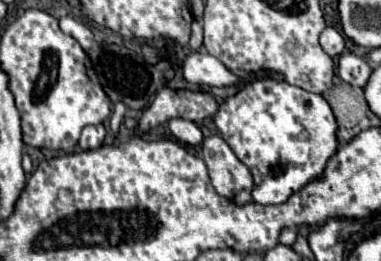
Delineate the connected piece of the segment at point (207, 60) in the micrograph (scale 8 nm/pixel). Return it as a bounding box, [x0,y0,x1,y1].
[183,52,241,88]

